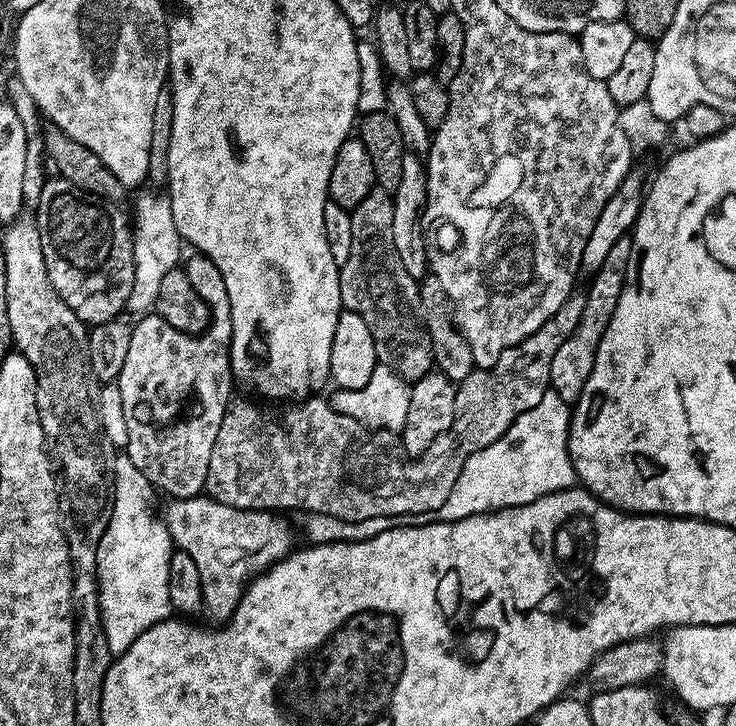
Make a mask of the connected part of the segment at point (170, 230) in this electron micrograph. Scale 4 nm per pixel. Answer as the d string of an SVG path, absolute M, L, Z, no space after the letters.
M152 190L156 192L146 192L140 195L135 204L134 212L132 214L132 228L133 239L132 249L134 250L134 288L130 292L130 298L127 299L130 312L134 312L136 316L145 315L149 313L156 305L158 298L159 285L166 274L176 268L181 263L182 250L184 250L184 243L181 236L178 234L178 228L174 223L173 210L170 209L170 200L167 193Z

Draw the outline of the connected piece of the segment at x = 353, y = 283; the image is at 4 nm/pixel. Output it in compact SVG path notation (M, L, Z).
M379 186L372 189L358 206L351 209L352 241L350 242L350 258L340 265L340 302L347 311L358 314L370 326L370 334L374 338L374 350L379 363L394 370L403 380L415 382L430 371L434 363L431 348L431 336L420 305L420 285L402 266L402 258L398 258L398 250L394 246L394 202L392 193Z

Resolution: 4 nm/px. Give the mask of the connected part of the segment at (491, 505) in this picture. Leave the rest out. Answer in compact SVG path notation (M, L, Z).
M549 391L542 394L541 400L538 401L538 406L530 406L530 410L526 410L526 414L522 414L515 420L515 422L508 427L506 434L502 434L502 438L498 438L494 442L490 442L490 446L486 446L482 450L478 450L474 454L470 454L470 458L464 464L464 472L458 474L458 478L454 482L454 486L450 490L450 494L446 498L446 502L442 502L442 506L438 506L438 510L433 512L423 512L422 514L406 514L405 516L383 516L382 518L366 518L365 520L339 520L330 514L322 514L321 512L305 512L302 519L304 519L304 532L308 535L306 538L308 544L333 544L334 542L358 542L359 540L369 540L374 538L374 534L382 534L382 530L390 530L391 528L401 528L402 526L422 526L423 524L450 524L453 520L461 520L467 516L477 516L483 512L496 512L499 508L517 508L523 504L533 504L538 498L542 498L551 492L561 492L567 488L573 487L577 483L576 471L572 465L572 459L568 453L568 431L570 430L570 422L572 421L571 407L563 400L558 398L558 394L554 391Z

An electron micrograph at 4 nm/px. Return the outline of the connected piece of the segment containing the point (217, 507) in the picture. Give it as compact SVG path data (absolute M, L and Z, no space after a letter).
M206 494L184 500L173 499L168 503L170 504L166 512L163 512L162 519L171 535L173 545L179 551L189 554L197 563L199 580L202 582L203 609L214 619L221 620L220 622L231 619L248 583L286 557L293 549L292 530L284 521L279 520L277 513L226 506L225 503L218 502Z

